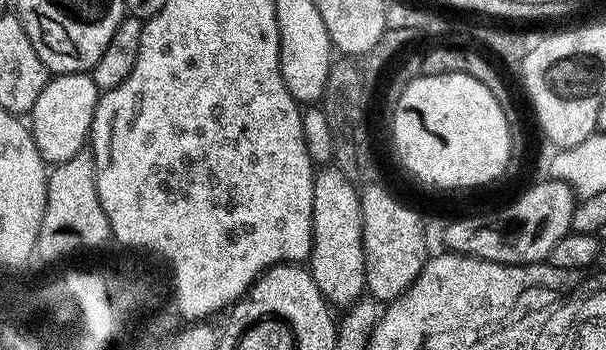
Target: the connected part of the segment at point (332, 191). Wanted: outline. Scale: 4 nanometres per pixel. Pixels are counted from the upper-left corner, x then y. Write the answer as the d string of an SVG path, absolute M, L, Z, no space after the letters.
M336 164L323 165L314 175L312 188L312 248L308 269L316 280L316 288L320 288L331 305L347 308L363 295L364 260L359 189Z

